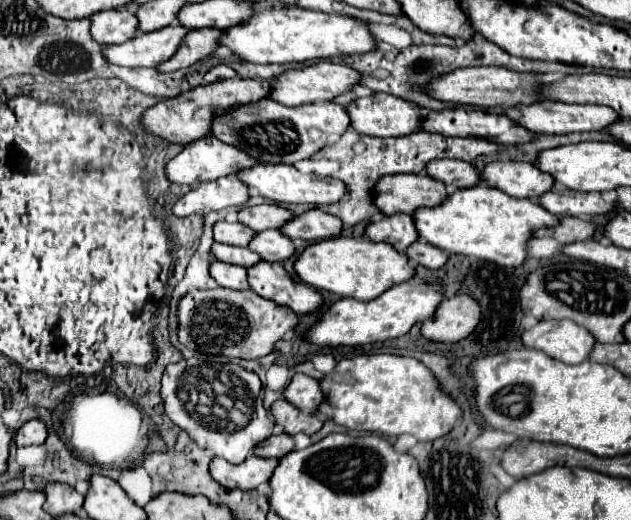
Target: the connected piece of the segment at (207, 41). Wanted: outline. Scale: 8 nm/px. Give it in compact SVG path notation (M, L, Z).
M194 29L190 35L186 35L186 43L182 43L182 47L178 49L178 55L174 55L174 59L162 63L162 71L176 71L176 69L184 69L190 67L198 61L202 61L204 57L214 55L214 51L220 47L220 37L224 35L224 31L220 29Z

